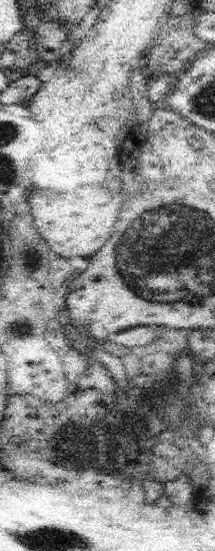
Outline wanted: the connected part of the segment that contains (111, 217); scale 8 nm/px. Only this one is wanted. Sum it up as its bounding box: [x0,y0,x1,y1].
[30,188,126,267]

